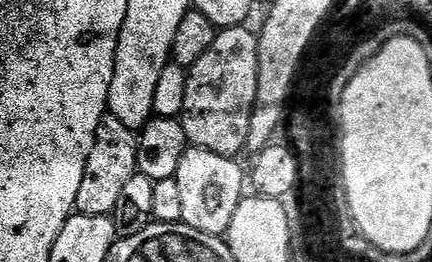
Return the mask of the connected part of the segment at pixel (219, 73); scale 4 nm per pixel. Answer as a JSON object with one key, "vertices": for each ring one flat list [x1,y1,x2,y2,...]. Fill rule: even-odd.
{"vertices":[[247,25,235,26,217,33,210,52,202,56,188,70,186,84,186,104,182,121,184,131,192,146,201,146,203,150,218,152,218,156,236,158,248,146,248,129,252,119,252,109,258,96,258,60,260,59,260,40,255,33,248,31]]}

